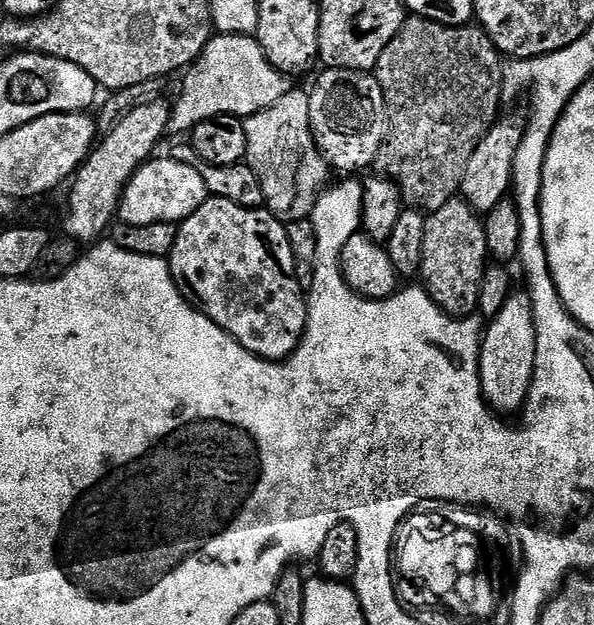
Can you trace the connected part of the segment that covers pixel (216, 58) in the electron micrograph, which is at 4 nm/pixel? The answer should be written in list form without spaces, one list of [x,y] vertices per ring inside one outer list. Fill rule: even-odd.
[[[213,35],[190,67],[183,73],[184,85],[171,105],[168,132],[191,133],[198,122],[219,116],[247,118],[274,106],[290,91],[289,77],[279,72],[262,50],[255,35]]]

